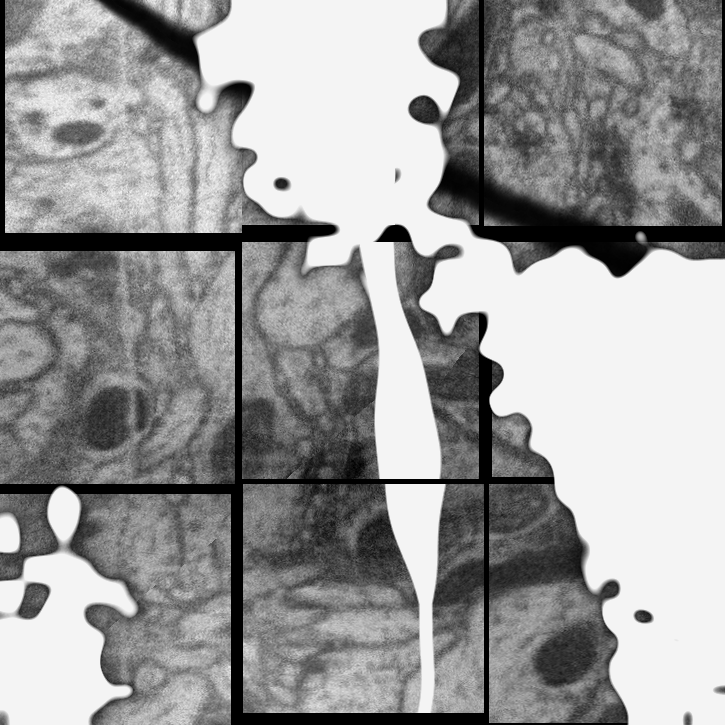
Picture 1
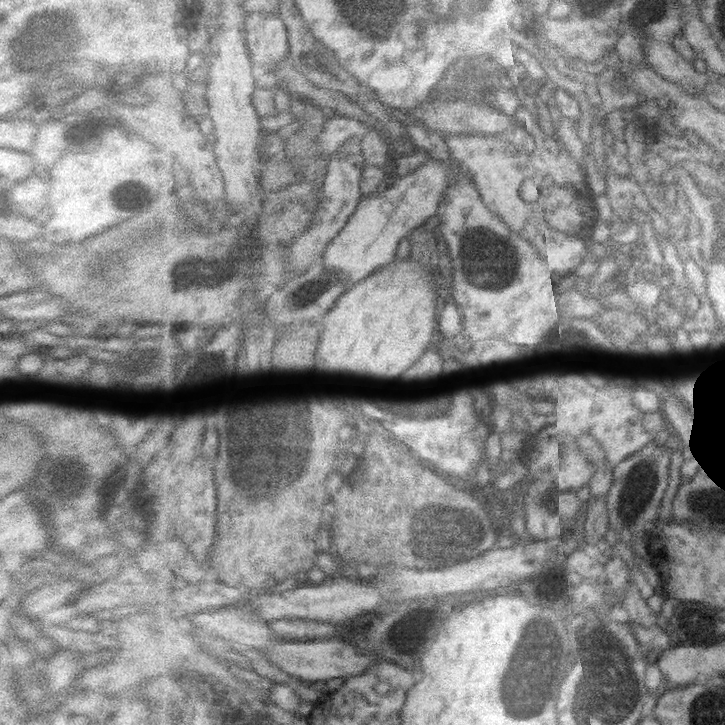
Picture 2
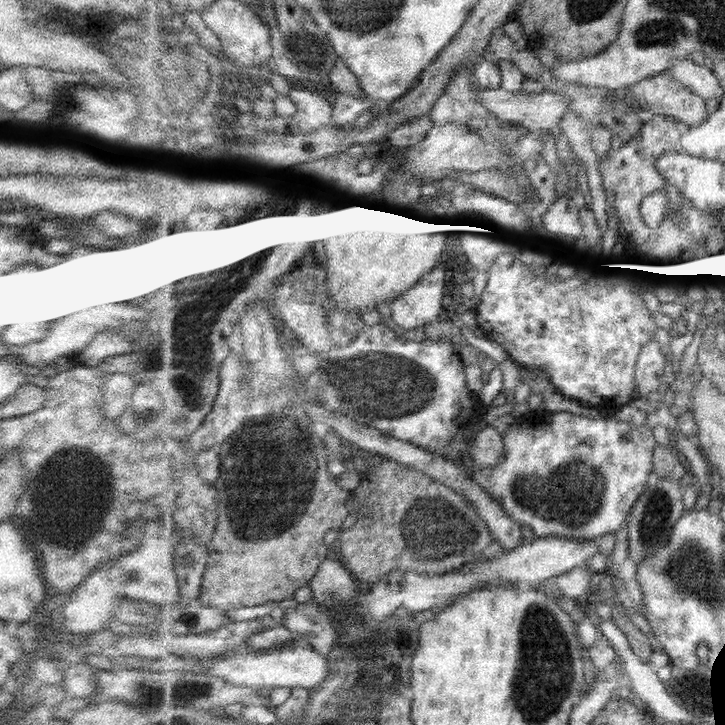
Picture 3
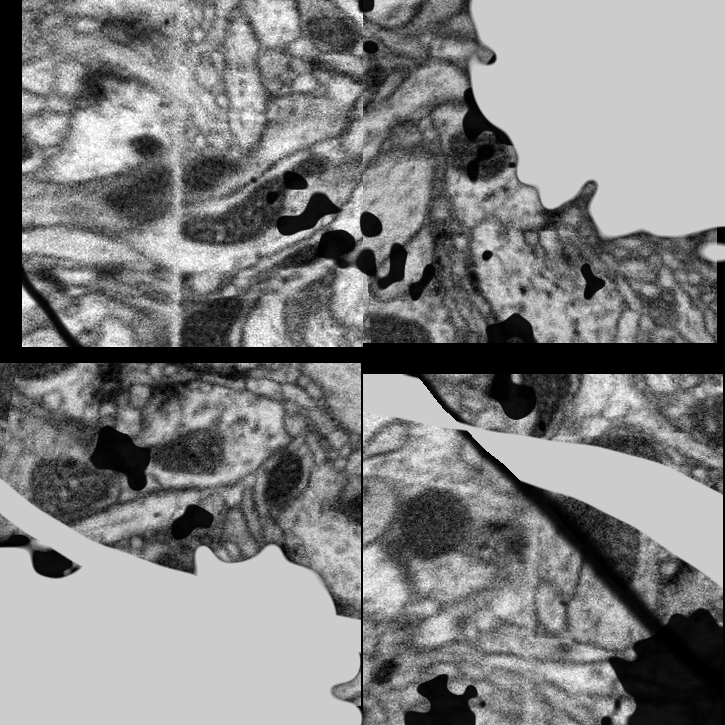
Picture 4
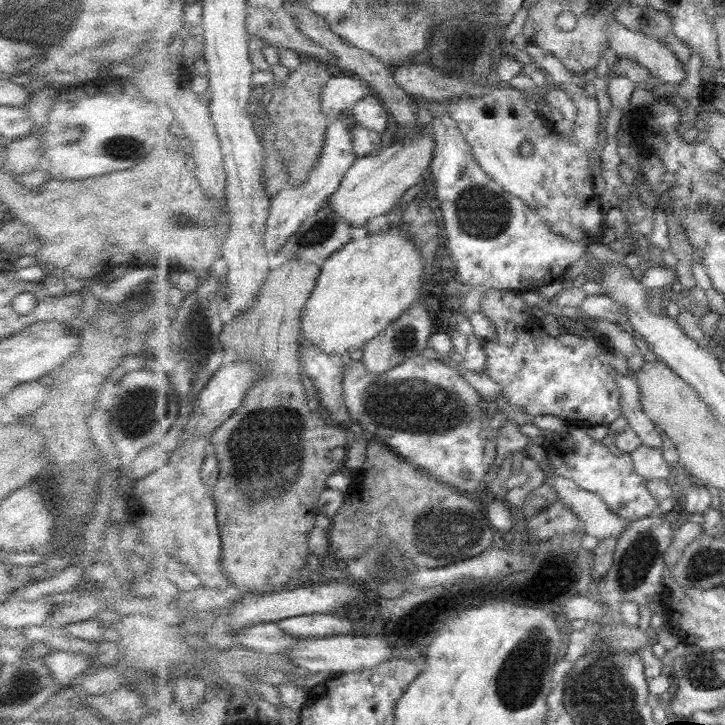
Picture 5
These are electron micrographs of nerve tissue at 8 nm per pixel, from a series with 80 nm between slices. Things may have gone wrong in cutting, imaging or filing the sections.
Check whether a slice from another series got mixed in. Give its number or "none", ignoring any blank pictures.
none

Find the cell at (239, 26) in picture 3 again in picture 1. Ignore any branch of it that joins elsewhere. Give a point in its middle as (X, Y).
(200, 14)

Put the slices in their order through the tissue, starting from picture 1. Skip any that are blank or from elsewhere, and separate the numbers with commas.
1, 5, 2, 4, 3

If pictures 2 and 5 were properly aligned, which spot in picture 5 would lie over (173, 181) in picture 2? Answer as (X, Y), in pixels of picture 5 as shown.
(168, 135)

